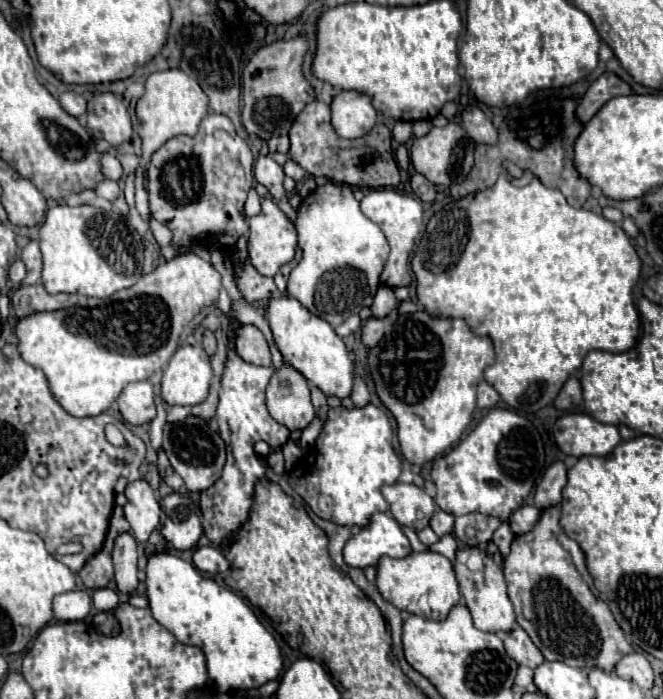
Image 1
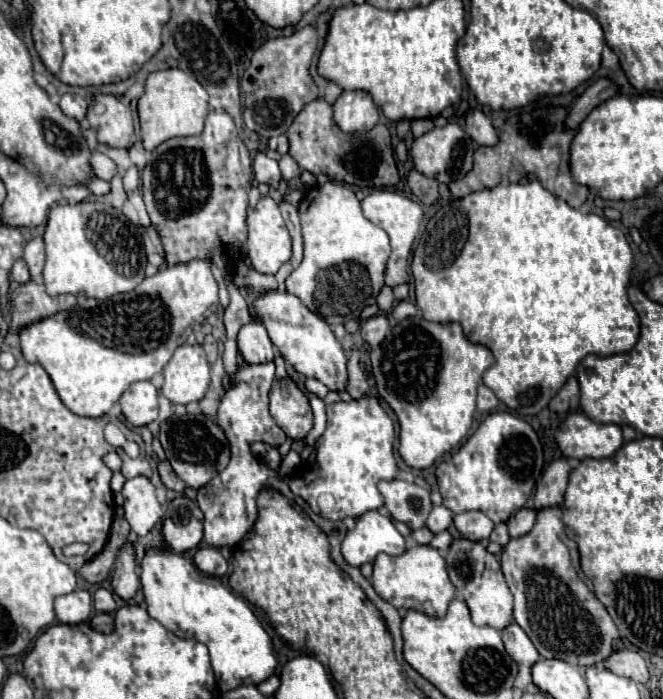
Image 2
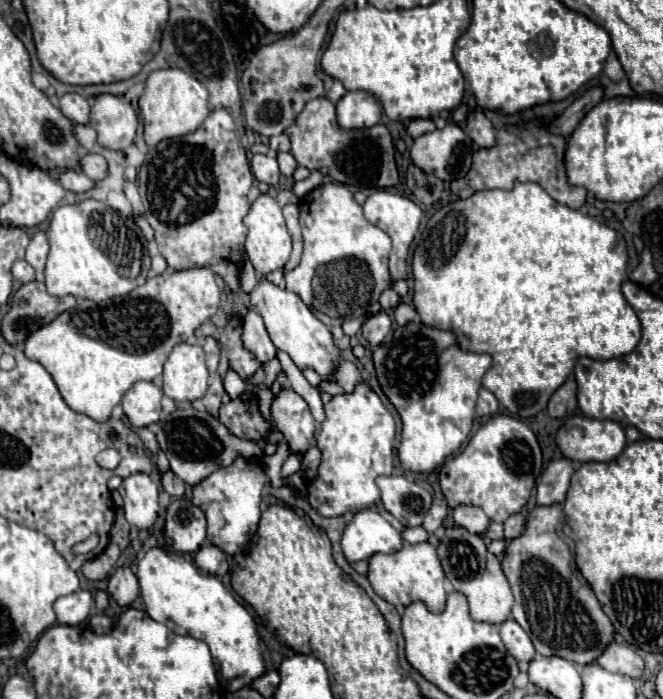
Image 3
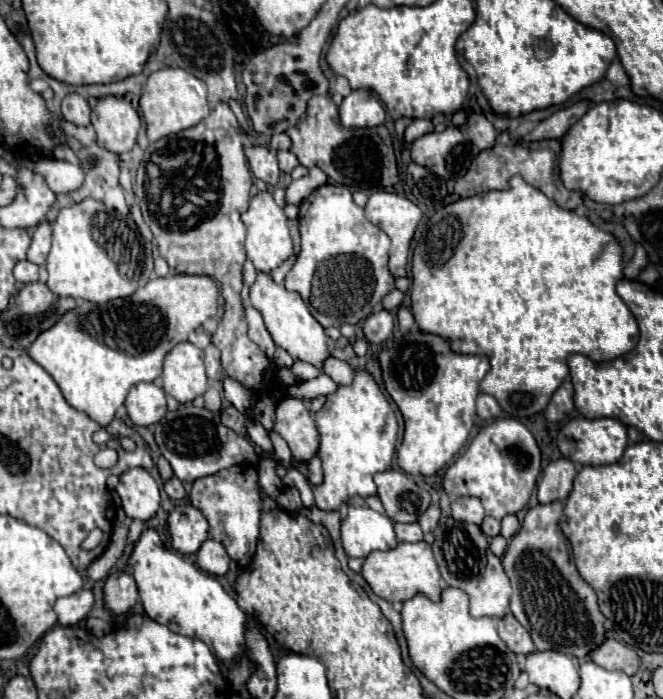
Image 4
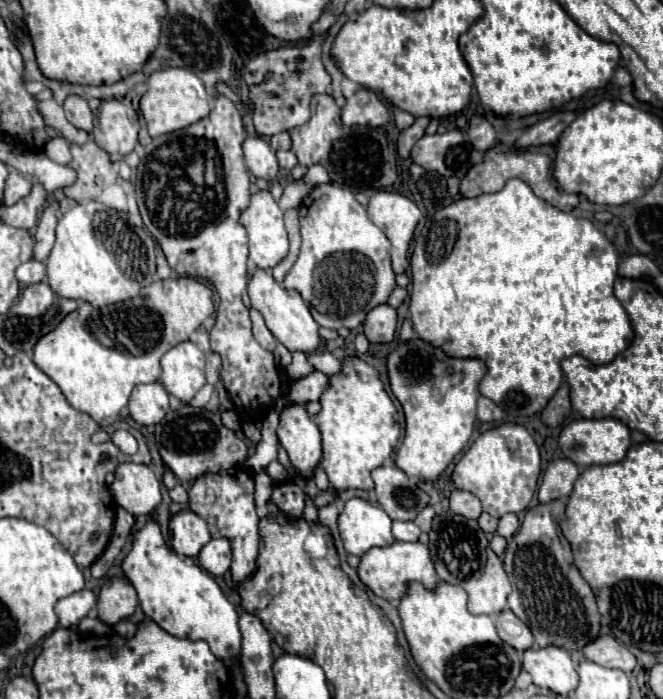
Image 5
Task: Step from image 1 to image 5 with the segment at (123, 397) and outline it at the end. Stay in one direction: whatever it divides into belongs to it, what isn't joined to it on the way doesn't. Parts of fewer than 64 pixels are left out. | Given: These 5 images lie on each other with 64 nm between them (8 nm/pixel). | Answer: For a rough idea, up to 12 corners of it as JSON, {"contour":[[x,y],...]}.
{"contour":[[158,382],[138,384],[128,410],[142,426],[158,424],[170,410]]}

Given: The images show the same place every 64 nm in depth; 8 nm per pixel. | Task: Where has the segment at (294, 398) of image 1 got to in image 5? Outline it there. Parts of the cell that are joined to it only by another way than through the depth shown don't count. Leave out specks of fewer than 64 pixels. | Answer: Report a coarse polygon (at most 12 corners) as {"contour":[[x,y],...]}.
{"contour":[[302,404],[280,412],[278,440],[292,466],[312,476],[320,430]]}

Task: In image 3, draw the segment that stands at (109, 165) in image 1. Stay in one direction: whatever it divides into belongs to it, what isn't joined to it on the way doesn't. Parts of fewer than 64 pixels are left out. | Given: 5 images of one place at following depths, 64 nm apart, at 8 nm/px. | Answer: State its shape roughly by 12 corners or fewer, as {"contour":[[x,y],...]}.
{"contour":[[84,154],[82,168],[92,180],[108,174],[108,162],[100,154]]}

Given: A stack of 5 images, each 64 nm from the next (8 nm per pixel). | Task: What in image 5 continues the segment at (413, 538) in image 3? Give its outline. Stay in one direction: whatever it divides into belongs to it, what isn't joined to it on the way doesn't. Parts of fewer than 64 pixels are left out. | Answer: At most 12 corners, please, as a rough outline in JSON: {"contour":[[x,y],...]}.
{"contour":[[394,522],[396,540],[416,542],[420,528],[414,522]]}

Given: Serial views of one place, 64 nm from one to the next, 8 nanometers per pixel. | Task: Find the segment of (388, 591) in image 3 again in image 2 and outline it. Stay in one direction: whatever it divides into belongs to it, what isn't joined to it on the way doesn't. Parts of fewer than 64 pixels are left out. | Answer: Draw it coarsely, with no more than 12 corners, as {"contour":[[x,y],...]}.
{"contour":[[432,546],[380,554],[372,586],[396,608],[438,618],[456,598]]}

